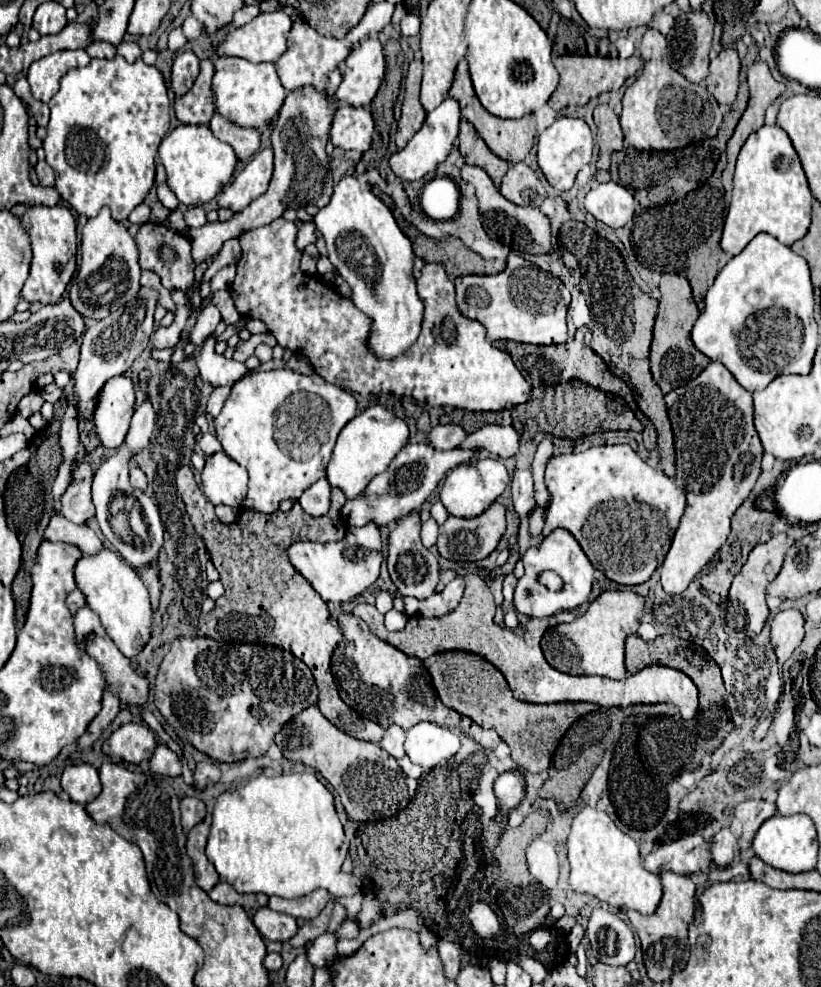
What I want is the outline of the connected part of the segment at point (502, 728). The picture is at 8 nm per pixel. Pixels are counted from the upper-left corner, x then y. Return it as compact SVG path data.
M444 651L424 659L426 669L432 675L432 683L438 691L440 701L458 711L464 717L470 717L484 729L496 729L500 739L512 749L512 761L530 771L542 773L550 767L552 753L556 751L562 735L568 727L582 715L594 711L598 705L592 703L560 703L560 705L532 705L526 701L516 701L512 691L502 677L502 673L488 663L484 657L466 653L466 651Z

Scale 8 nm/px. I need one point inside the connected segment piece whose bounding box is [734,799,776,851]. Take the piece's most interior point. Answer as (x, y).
(752, 813)

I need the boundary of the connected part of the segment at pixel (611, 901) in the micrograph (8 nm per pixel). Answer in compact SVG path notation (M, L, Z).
M588 805L582 807L572 821L566 847L570 863L570 887L574 891L598 897L612 907L640 911L642 915L656 911L662 897L662 883L658 875L644 869L638 843L622 833L604 811L596 811Z

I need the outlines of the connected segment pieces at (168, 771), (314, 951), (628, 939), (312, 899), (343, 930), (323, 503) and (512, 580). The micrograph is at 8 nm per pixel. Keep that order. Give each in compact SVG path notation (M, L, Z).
M158 745L152 759L150 759L150 771L164 777L180 777L182 775L182 757L168 749L166 745Z
M324 933L324 935L320 935L318 939L312 941L312 945L310 945L308 951L306 951L308 961L310 961L314 967L326 967L326 965L332 963L332 959L338 955L336 943L338 943L338 937L336 937L334 933Z
M596 907L586 929L592 955L606 965L628 965L636 953L634 933L618 913Z
M318 889L318 891L312 891L304 897L298 897L298 899L282 899L282 897L270 897L268 901L268 907L272 911L280 911L280 913L288 913L296 919L314 919L320 915L320 911L324 909L324 905L328 903L330 899L330 893L324 891L324 889Z
M344 921L344 923L338 927L338 931L336 931L338 937L346 937L346 939L356 939L358 933L360 933L360 929L358 929L352 921Z
M318 479L314 485L310 485L302 493L298 503L302 505L302 509L308 515L320 517L320 515L328 513L328 507L330 507L330 483L326 479Z
M508 573L508 575L504 577L504 605L502 605L504 611L508 611L508 609L512 607L514 587L516 587L516 577L514 577L514 573Z

